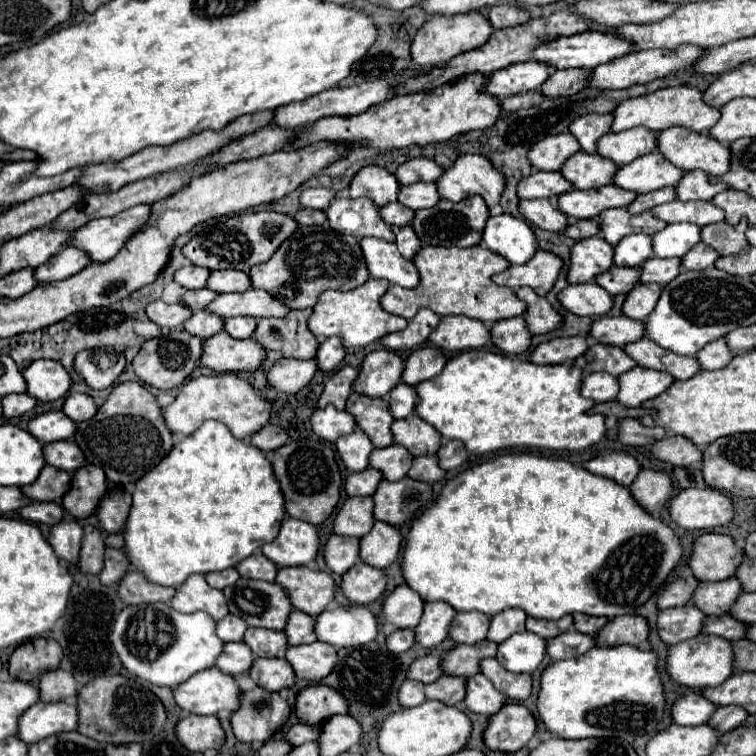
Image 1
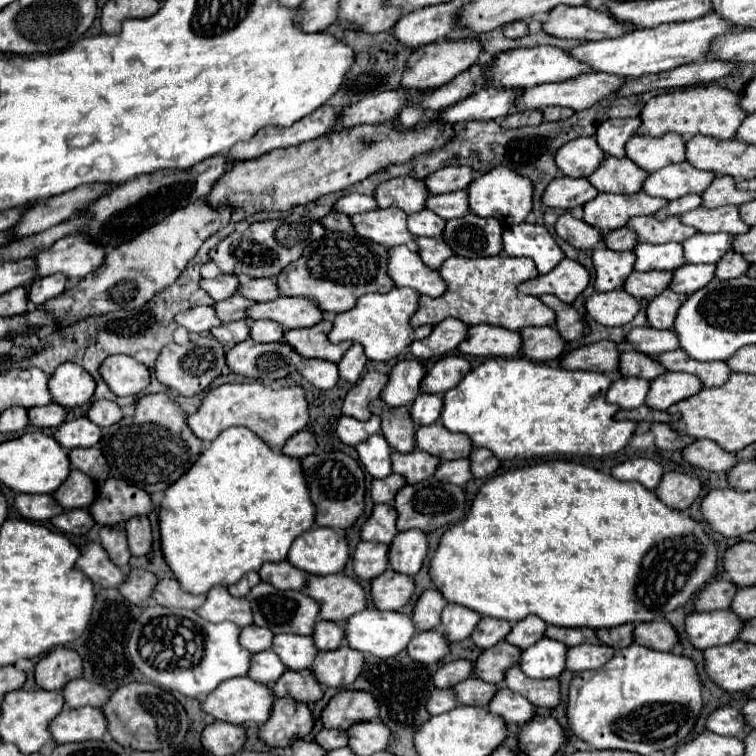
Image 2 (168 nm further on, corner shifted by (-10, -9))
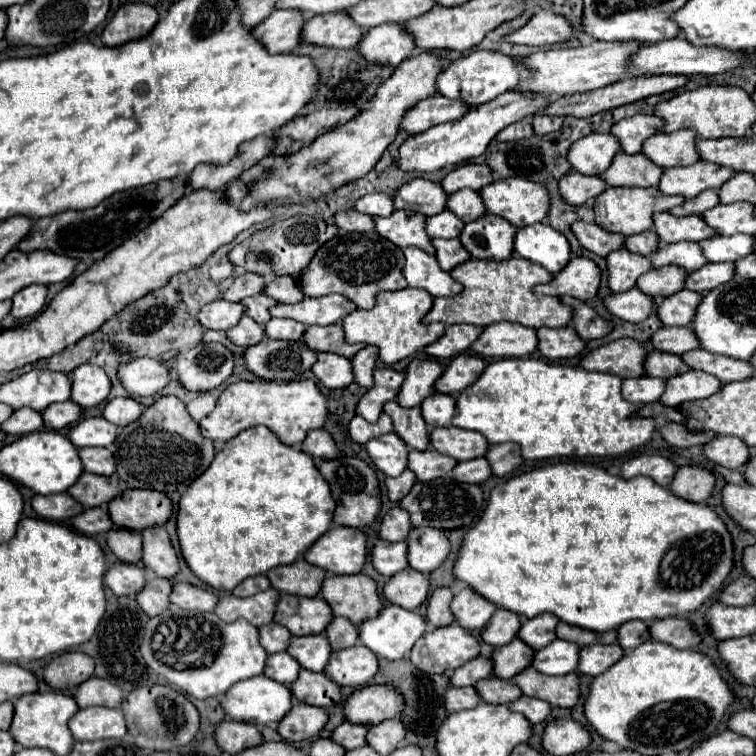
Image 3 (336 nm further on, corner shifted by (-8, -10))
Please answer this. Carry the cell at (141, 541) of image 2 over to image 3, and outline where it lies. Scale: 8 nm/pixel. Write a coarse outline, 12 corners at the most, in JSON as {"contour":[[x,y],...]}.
{"contour":[[163,526],[141,532],[143,564],[157,578],[179,574],[179,558]]}

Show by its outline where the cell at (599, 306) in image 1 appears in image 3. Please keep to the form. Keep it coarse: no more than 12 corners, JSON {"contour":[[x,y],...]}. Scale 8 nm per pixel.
{"contour":[[633,288],[611,294],[605,306],[621,320],[643,322],[653,298]]}

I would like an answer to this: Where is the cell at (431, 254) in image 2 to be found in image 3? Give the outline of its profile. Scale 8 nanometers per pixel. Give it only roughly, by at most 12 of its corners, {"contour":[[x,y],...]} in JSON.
{"contour":[[433,238],[437,260],[445,272],[463,264],[471,254],[461,240]]}

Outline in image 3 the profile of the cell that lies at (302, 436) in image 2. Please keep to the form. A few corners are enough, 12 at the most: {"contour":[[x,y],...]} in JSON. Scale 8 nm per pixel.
{"contour":[[309,430],[301,450],[315,460],[339,458],[333,436]]}

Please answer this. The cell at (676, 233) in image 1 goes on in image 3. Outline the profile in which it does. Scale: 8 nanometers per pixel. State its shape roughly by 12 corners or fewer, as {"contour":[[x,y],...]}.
{"contour":[[747,234],[699,242],[709,262],[737,262],[755,248]]}

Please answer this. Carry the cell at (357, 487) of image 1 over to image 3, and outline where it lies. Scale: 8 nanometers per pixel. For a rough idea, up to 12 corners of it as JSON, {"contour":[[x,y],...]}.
{"contour":[[411,470],[387,478],[389,500],[405,498],[417,478]]}

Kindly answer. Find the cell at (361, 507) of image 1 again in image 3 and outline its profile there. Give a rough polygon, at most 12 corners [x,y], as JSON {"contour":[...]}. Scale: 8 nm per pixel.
{"contour":[[393,506],[381,522],[379,536],[399,542],[413,526],[409,512]]}

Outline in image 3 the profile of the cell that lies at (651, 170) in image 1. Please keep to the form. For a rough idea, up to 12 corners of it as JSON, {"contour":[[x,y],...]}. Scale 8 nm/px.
{"contour":[[699,160],[667,168],[663,194],[693,198],[719,190],[733,168]]}

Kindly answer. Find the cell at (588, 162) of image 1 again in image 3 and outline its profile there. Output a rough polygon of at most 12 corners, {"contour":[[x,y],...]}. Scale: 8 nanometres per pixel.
{"contour":[[619,152],[601,178],[609,186],[657,186],[663,168]]}

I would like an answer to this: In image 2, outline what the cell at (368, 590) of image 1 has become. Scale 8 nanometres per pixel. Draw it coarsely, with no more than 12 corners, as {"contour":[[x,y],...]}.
{"contour":[[387,569],[371,581],[373,605],[397,611],[411,599],[413,577]]}

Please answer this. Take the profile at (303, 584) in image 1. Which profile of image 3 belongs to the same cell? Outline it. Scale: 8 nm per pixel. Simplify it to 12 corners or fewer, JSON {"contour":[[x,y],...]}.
{"contour":[[329,574],[321,596],[355,626],[383,608],[365,574]]}

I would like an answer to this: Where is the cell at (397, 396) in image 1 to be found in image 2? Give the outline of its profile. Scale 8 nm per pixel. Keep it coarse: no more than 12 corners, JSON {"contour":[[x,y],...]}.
{"contour":[[419,393],[409,413],[417,427],[439,419],[443,397]]}

